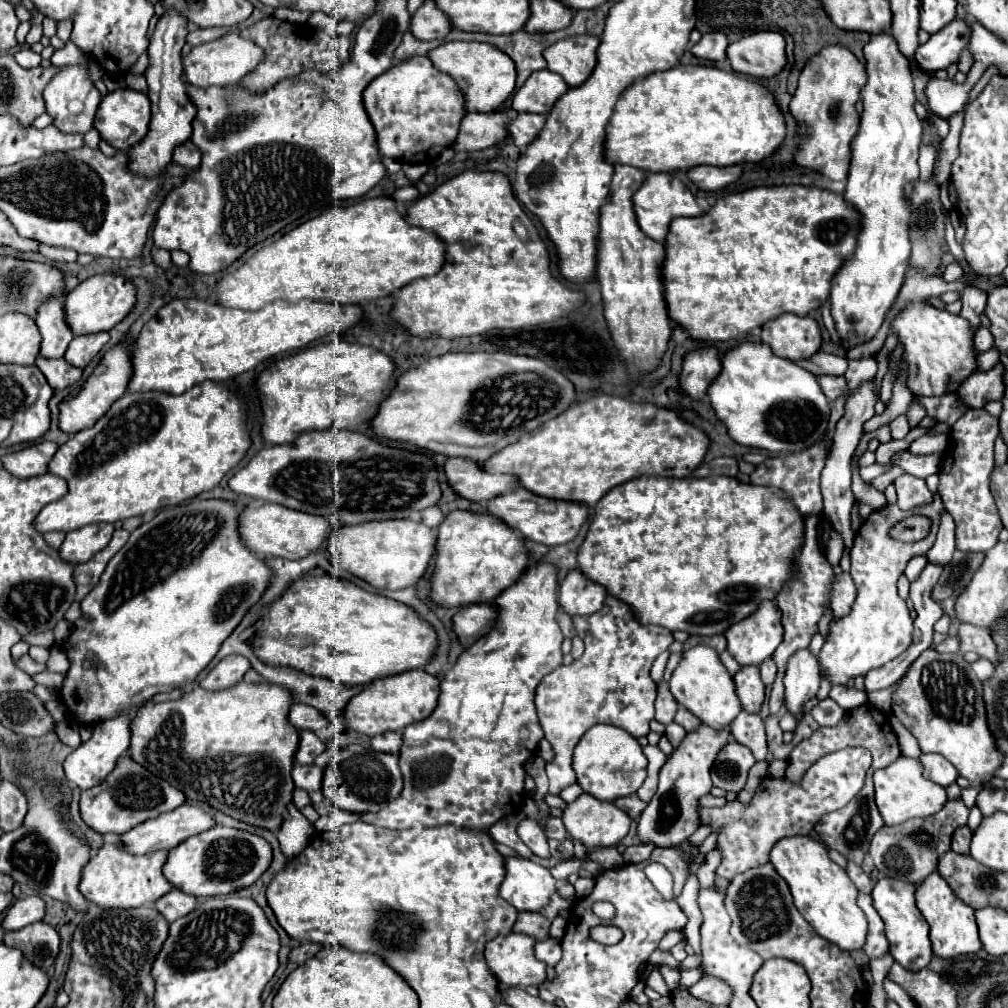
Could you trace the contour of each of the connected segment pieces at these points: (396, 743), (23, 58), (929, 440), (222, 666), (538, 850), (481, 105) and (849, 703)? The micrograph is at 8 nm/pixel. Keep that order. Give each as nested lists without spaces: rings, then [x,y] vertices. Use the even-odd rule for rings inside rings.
[[[386,732],[372,738],[372,748],[386,754],[398,754],[402,746],[402,734],[400,732]]]
[[[24,48],[24,50],[16,52],[14,58],[16,58],[16,62],[18,62],[22,68],[36,68],[36,66],[40,66],[40,54],[32,52],[30,48]]]
[[[926,434],[910,444],[910,452],[914,454],[942,454],[946,450],[948,436],[946,434]]]
[[[230,654],[226,658],[222,658],[218,662],[218,666],[214,666],[210,670],[210,674],[200,682],[200,686],[206,688],[206,690],[230,688],[230,686],[234,686],[242,680],[242,676],[246,674],[248,668],[250,668],[248,658],[244,658],[240,654]]]
[[[524,820],[520,826],[518,826],[518,836],[520,840],[540,858],[550,858],[550,848],[548,848],[548,838],[544,834],[544,830],[540,828],[538,822],[534,820]]]
[[[446,42],[430,50],[428,58],[436,68],[450,74],[466,96],[466,108],[470,112],[494,112],[498,110],[516,88],[516,70],[510,56],[496,46],[482,42]]]
[[[832,686],[830,698],[834,698],[836,704],[842,706],[844,710],[856,708],[856,706],[868,702],[868,696],[864,690],[856,690],[856,688],[848,688],[848,686]]]

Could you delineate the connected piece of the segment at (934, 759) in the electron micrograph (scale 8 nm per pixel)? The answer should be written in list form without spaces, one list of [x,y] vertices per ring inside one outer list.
[[[922,754],[920,762],[924,766],[924,776],[940,784],[942,788],[948,788],[958,778],[958,770],[946,758],[940,758],[938,754]]]

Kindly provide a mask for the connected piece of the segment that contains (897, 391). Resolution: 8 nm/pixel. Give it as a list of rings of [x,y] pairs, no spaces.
[[[898,374],[896,382],[894,382],[894,388],[892,388],[892,398],[890,398],[884,414],[874,416],[874,418],[864,426],[864,432],[868,434],[868,432],[878,430],[880,426],[890,424],[894,418],[898,418],[900,414],[906,412],[910,400],[912,400],[912,392],[910,392],[910,388],[908,388],[908,374]]]

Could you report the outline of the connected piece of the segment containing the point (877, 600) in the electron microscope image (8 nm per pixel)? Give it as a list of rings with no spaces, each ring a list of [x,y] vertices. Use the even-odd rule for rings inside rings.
[[[934,494],[932,502],[928,502],[926,506],[918,506],[918,510],[900,510],[898,504],[882,506],[882,508],[874,510],[858,528],[856,538],[854,538],[854,548],[850,552],[850,562],[852,562],[850,576],[856,584],[858,596],[852,606],[852,612],[844,620],[830,622],[828,640],[824,642],[822,652],[818,656],[824,676],[830,678],[832,684],[846,684],[850,678],[862,676],[868,670],[894,660],[912,642],[910,610],[908,610],[906,602],[898,596],[896,582],[904,574],[910,558],[926,556],[928,550],[932,548],[936,534],[938,534],[942,512],[944,512],[944,504],[942,504],[940,496]],[[910,514],[924,514],[924,516],[932,518],[932,530],[930,530],[928,538],[924,538],[916,544],[904,544],[904,542],[892,540],[888,536],[888,530]]]

